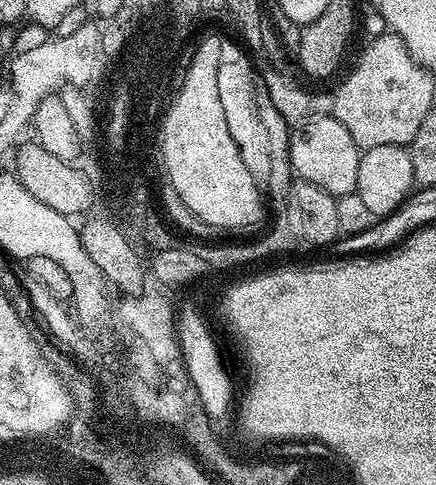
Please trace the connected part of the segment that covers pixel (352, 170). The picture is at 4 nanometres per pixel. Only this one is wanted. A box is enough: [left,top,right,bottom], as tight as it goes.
[290,114,360,196]

